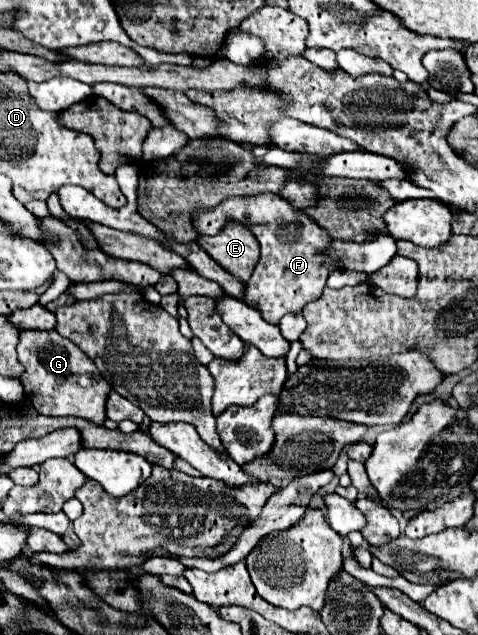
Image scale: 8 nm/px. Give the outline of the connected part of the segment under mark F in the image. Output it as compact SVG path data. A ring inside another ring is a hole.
M255 194L255 196L237 196L227 198L219 206L209 212L201 212L195 216L195 228L201 236L215 236L221 232L227 220L237 220L245 224L261 244L261 258L257 262L255 274L247 284L245 302L255 306L261 316L279 324L281 316L297 314L305 304L317 300L325 288L329 268L323 264L321 248L329 244L327 232L317 226L315 220L309 220L303 212L291 208L287 200L277 194Z

